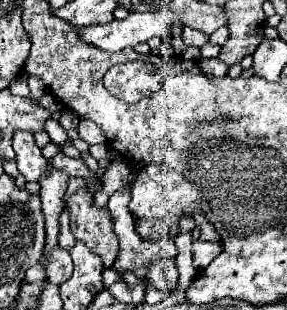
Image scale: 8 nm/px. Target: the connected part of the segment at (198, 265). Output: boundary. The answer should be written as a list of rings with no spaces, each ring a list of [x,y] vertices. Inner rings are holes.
[[[194,240],[192,244],[192,254],[194,254],[194,268],[204,270],[222,250],[220,242],[208,242],[208,240]]]

